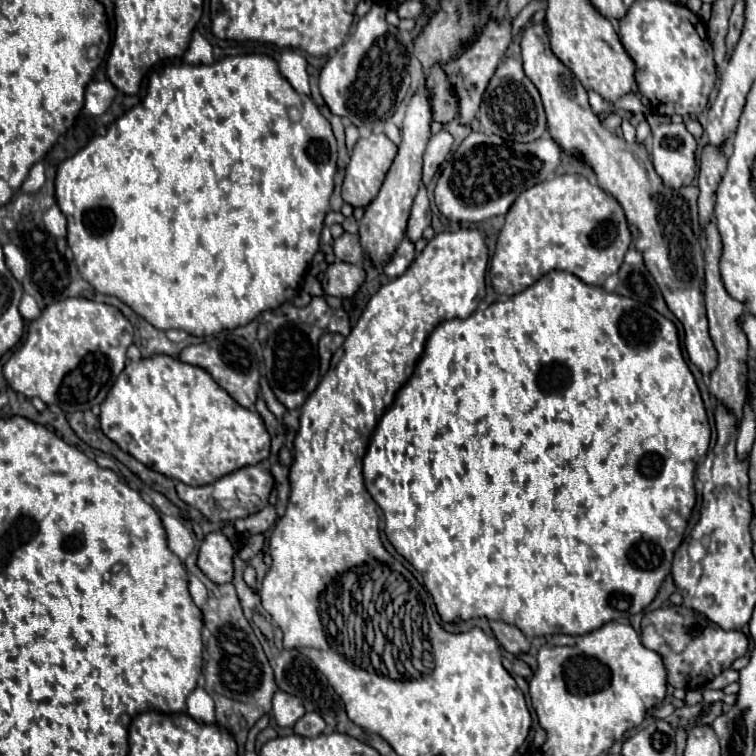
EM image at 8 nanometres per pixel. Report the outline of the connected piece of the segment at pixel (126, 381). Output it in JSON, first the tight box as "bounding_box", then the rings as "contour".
{"bounding_box":[101,355,271,485],"contour":[[[153,355],[139,361],[127,361],[101,405],[101,429],[123,451],[147,467],[187,485],[209,485],[217,479],[269,457],[271,439],[257,411],[241,407],[221,389],[201,367],[183,363],[167,355]]]}

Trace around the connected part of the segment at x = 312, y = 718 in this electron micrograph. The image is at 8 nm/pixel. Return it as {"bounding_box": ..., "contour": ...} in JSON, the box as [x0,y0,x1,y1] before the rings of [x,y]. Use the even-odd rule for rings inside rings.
{"bounding_box":[293,713,325,737],"contour":[[[305,713],[295,723],[293,731],[295,731],[295,735],[301,735],[301,737],[315,737],[325,731],[325,721],[317,713]]]}

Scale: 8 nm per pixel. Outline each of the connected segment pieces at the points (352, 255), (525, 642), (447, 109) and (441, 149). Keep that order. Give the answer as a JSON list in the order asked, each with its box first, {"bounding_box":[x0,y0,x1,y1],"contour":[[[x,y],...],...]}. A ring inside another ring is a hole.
[{"bounding_box":[333,233,363,263],"contour":[[[343,233],[341,237],[337,237],[333,243],[333,251],[335,251],[337,259],[347,261],[347,263],[357,263],[363,259],[363,249],[359,245],[359,237],[351,235],[351,233]]]},{"bounding_box":[489,621,529,655],"contour":[[[489,621],[491,631],[495,633],[495,639],[501,643],[501,647],[513,655],[521,655],[529,651],[529,639],[513,625],[507,625],[503,621]]]},{"bounding_box":[427,63,457,125],"contour":[[[435,63],[427,75],[427,91],[429,101],[433,109],[433,119],[441,125],[447,125],[457,115],[457,103],[455,95],[451,95],[451,85],[447,83],[447,75],[443,75],[443,69]]]},{"bounding_box":[423,127,453,183],"contour":[[[441,127],[437,133],[433,133],[429,137],[427,149],[425,149],[425,155],[423,155],[423,181],[425,183],[431,181],[433,173],[445,161],[451,145],[453,145],[453,135],[447,131],[447,127]]]}]

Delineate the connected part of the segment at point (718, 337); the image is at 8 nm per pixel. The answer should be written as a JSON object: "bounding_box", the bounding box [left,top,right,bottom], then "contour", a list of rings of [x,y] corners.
{"bounding_box":[705,223,747,425],"contour":[[[715,223],[707,225],[707,245],[705,245],[705,303],[707,303],[707,317],[709,317],[709,333],[713,339],[713,345],[719,353],[719,365],[711,373],[709,391],[721,403],[735,419],[737,425],[743,419],[743,405],[747,399],[747,337],[743,335],[739,327],[739,317],[743,313],[743,303],[735,301],[723,287],[721,275],[719,275],[719,257],[721,257],[721,237],[715,227]]]}

